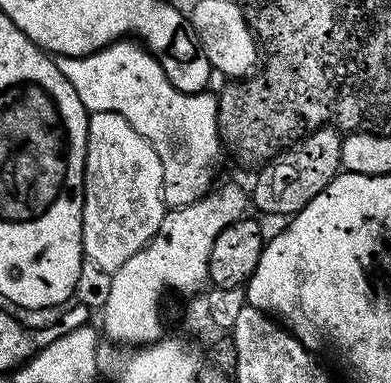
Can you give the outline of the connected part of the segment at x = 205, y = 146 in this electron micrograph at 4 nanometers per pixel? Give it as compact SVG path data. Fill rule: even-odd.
M134 39L114 41L94 53L89 53L87 57L59 56L57 63L58 70L64 75L64 79L68 79L68 83L72 83L76 95L80 95L80 103L84 103L87 111L112 111L116 115L124 115L124 119L128 119L128 123L132 123L132 127L136 127L136 131L140 131L140 135L144 135L144 139L154 145L164 171L162 194L167 207L184 207L185 204L200 201L211 192L215 184L214 164L218 161L218 153L220 154L218 98L213 92L185 93L172 87L168 75L164 75L160 63L150 54L150 50Z

